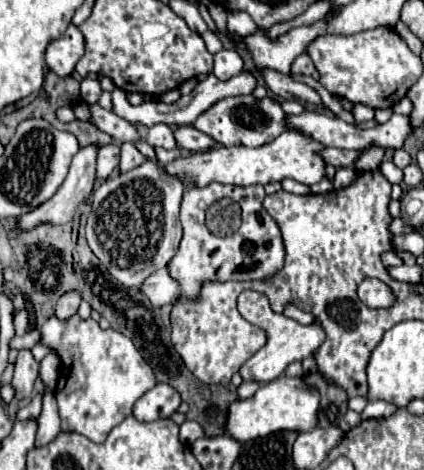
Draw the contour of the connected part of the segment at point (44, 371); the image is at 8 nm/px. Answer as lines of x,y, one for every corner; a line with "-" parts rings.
49,353
41,363
39,363
39,369
41,369
41,379
45,385
49,387
55,387
57,383
57,377
59,377
59,369
61,369
61,359
53,353

